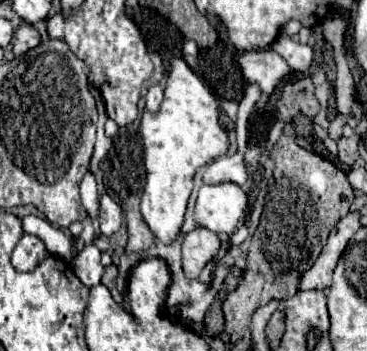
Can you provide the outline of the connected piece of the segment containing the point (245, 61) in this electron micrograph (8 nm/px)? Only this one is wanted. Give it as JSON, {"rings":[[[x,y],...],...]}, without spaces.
{"rings":[[[261,49],[261,51],[247,51],[239,57],[239,67],[249,83],[259,83],[263,93],[273,95],[277,87],[293,75],[293,69],[287,65],[287,61],[275,53],[273,49]]]}

